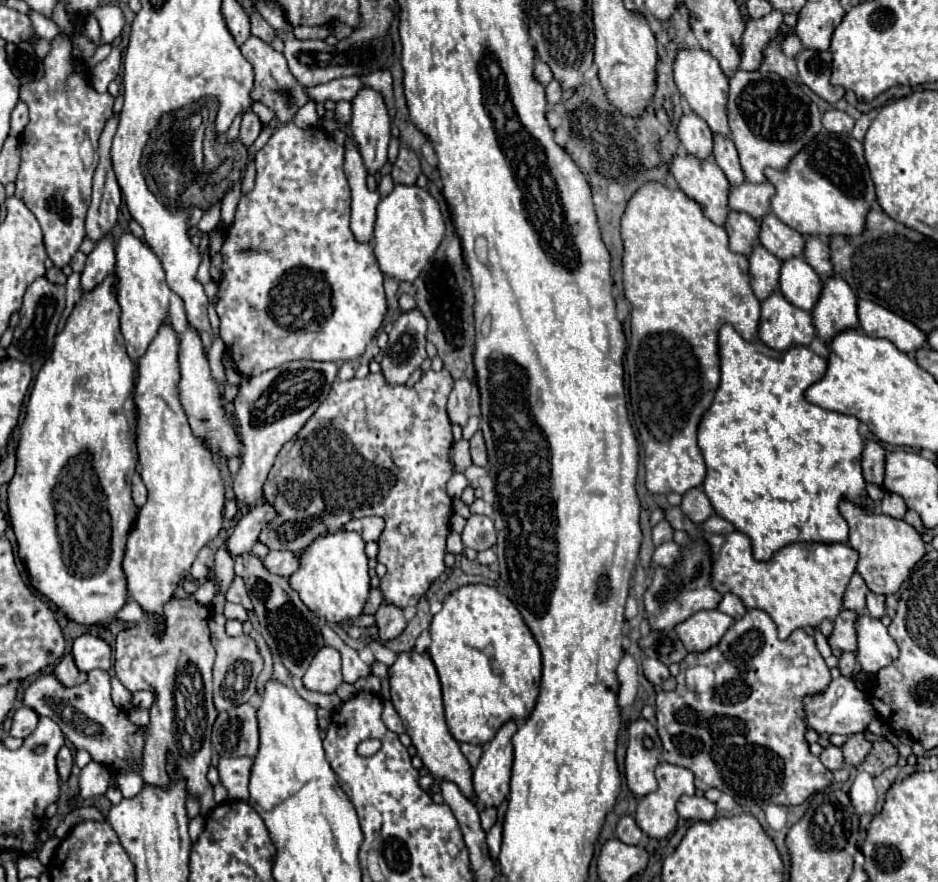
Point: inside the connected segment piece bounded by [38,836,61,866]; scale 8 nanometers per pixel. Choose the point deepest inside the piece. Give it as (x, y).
(49, 847)

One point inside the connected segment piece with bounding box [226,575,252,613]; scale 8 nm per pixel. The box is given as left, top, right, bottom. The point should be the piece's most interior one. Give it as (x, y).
(236, 593)

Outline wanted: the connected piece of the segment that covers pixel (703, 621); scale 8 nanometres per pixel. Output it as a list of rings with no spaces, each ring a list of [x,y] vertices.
[[[718,609],[698,611],[680,623],[676,627],[676,633],[690,653],[706,651],[722,639],[722,635],[728,631],[728,627],[732,623],[734,623],[734,619],[726,617],[726,613],[722,613]]]

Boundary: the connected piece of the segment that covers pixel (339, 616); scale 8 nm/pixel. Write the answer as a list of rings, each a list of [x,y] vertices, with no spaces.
[[[338,531],[320,535],[300,553],[298,563],[298,569],[290,575],[290,587],[298,591],[300,599],[312,613],[334,623],[362,615],[362,607],[370,593],[370,575],[364,541],[358,533]]]

